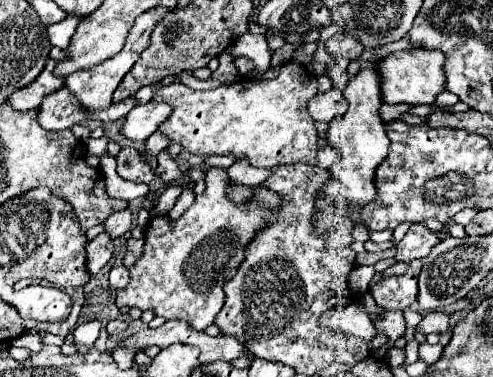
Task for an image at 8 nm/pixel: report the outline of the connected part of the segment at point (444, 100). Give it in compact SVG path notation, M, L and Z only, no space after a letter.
M443 91L443 93L437 95L433 107L435 107L437 111L445 111L447 107L453 107L457 101L459 101L459 99L455 97L455 93L447 93L447 91Z

